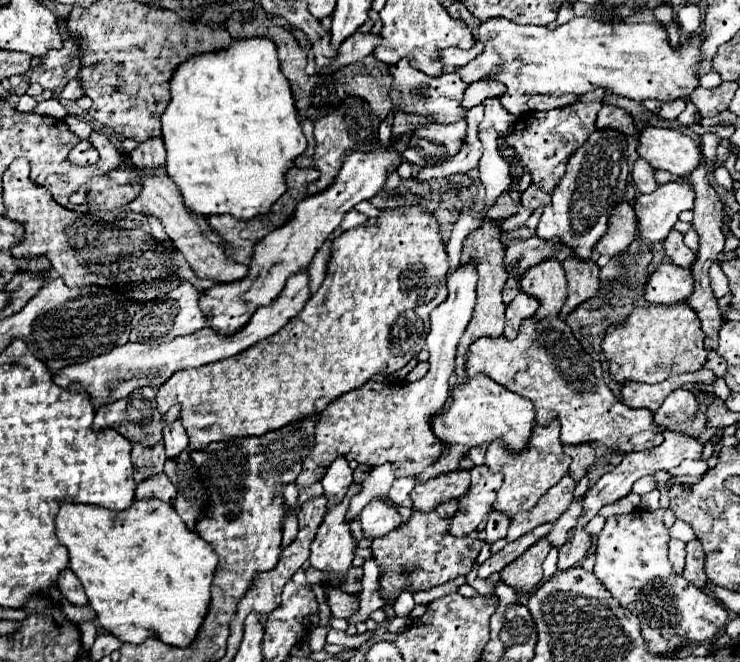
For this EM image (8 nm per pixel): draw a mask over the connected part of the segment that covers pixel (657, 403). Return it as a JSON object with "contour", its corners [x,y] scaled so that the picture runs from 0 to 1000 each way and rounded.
{"contour":[[[943,559],[943,562],[903,568],[892,580],[868,580],[868,577],[846,574],[841,580],[841,601],[843,601],[843,610],[851,616],[876,616],[878,622],[886,622],[905,592],[935,577],[965,577],[965,571],[968,571],[965,562]]]}

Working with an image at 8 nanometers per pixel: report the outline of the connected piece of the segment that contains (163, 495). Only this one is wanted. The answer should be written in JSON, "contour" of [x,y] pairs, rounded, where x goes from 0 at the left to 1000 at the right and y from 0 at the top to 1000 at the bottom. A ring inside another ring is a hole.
{"contour":[[[214,713],[214,719],[203,719],[203,725],[195,725],[184,734],[184,752],[216,752],[222,758],[235,758],[238,737],[230,731],[230,725],[222,719],[222,713]]]}

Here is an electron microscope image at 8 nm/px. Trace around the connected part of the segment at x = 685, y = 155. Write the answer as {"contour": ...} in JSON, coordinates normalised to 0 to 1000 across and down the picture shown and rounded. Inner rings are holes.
{"contour":[[[873,190],[862,199],[862,236],[881,254],[927,266],[943,251],[949,230],[946,221],[919,196]]]}

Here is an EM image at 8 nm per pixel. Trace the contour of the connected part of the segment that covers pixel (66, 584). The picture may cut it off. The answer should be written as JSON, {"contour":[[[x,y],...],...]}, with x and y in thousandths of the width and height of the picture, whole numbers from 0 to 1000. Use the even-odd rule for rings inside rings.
{"contour":[[[86,858],[86,861],[84,861],[84,870],[78,870],[78,888],[81,888],[81,894],[86,897],[86,903],[95,906],[97,912],[114,915],[114,912],[119,909],[108,876],[100,870],[100,864],[97,864],[95,858]]]}

